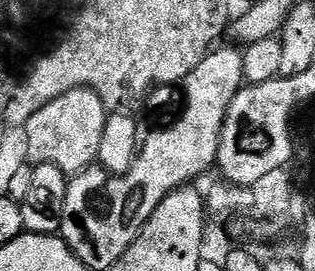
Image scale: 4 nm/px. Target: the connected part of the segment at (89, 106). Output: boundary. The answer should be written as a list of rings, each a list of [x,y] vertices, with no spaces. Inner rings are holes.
[[[77,86],[70,92],[58,96],[24,123],[22,133],[28,141],[28,154],[33,163],[49,162],[69,176],[81,174],[95,167],[100,156],[102,134],[106,128],[109,111],[104,110],[105,99],[95,90]]]

